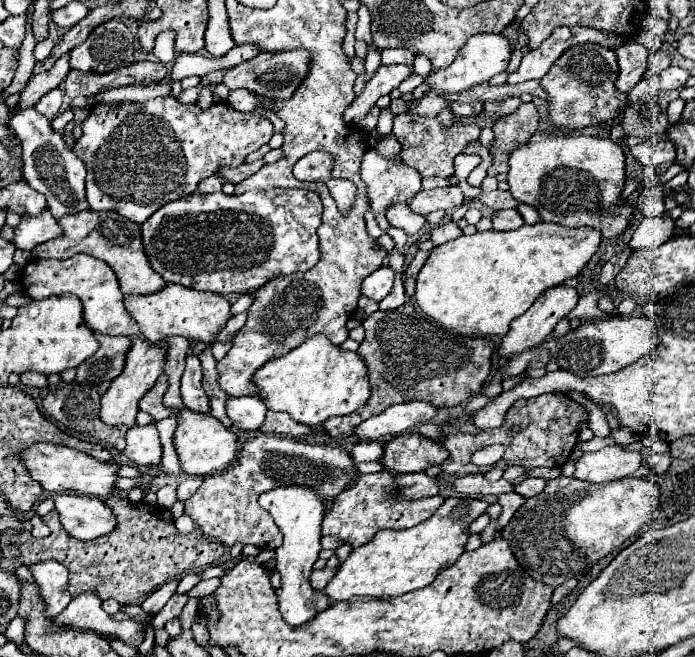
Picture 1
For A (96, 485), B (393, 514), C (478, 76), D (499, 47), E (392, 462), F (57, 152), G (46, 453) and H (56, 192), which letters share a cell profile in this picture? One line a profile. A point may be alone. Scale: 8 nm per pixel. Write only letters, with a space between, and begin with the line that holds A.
A G
B
C D
E
F H

